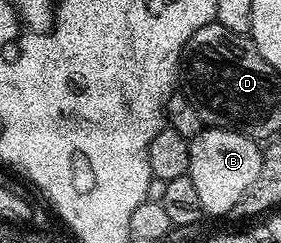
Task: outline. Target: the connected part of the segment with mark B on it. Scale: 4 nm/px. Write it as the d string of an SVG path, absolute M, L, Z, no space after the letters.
M202 127L199 135L189 142L191 166L188 176L195 182L202 213L225 216L248 192L257 186L259 170L263 166L263 148L258 141L226 128Z

